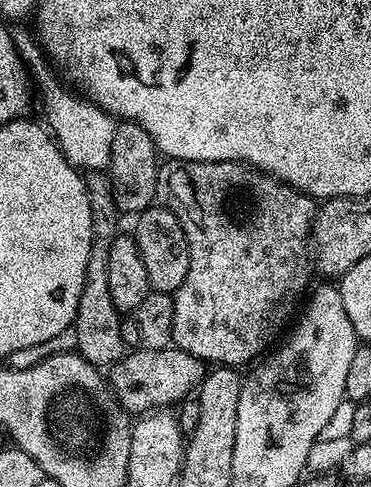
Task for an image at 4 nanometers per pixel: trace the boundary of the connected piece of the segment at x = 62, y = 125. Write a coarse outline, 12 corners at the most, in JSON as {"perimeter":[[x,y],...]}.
{"perimeter":[[31,34],[32,70],[49,132],[75,169],[105,170],[115,118],[58,85]]}

